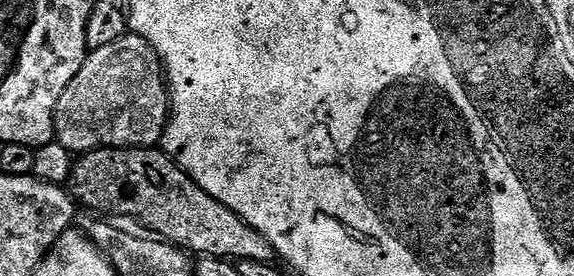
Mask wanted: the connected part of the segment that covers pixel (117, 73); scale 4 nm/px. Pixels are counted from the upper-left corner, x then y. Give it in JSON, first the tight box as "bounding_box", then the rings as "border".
{"bounding_box":[55,32,171,152],"border":[[[129,32],[121,40],[88,53],[81,72],[73,76],[55,109],[55,136],[66,150],[72,152],[100,148],[155,148],[163,141],[170,117],[171,96],[163,59],[149,40]]]}

